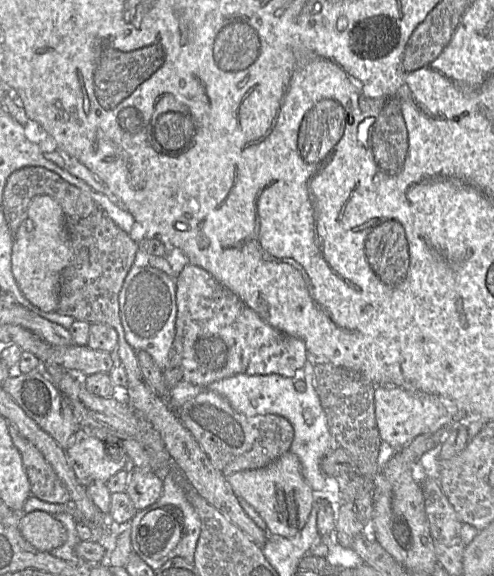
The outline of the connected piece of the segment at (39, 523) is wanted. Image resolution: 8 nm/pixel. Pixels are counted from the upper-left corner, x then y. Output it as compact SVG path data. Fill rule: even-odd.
M44 511L23 514L17 529L27 542L40 551L50 552L61 546L67 539L64 525Z

